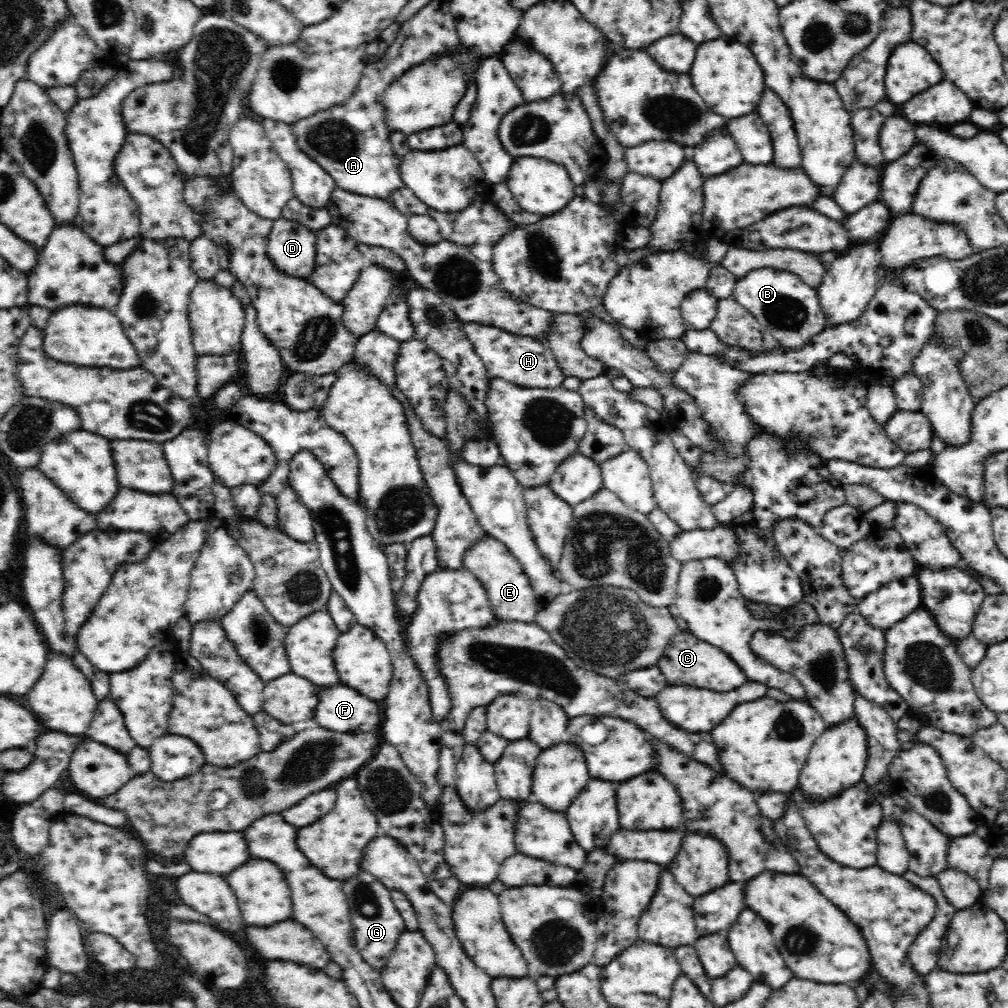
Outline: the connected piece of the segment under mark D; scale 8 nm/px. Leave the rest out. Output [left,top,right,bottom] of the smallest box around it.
[267,219,317,282]

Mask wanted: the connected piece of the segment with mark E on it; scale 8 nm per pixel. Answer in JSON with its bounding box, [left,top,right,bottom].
[465,535,544,622]

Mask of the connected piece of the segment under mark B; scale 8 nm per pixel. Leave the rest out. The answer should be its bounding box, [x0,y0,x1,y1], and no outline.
[731,268,827,349]

